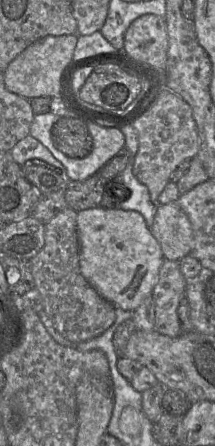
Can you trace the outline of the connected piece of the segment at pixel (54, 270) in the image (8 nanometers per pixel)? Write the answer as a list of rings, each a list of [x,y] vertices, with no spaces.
[[[67,207],[45,224],[42,249],[30,259],[35,288],[55,329],[74,344],[93,339],[105,332],[116,319],[115,306],[104,299],[84,278],[79,267],[77,211]]]

